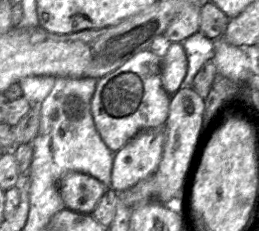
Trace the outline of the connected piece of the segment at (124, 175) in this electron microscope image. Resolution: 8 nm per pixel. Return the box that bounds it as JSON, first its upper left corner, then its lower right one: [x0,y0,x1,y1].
[111,126,164,192]

